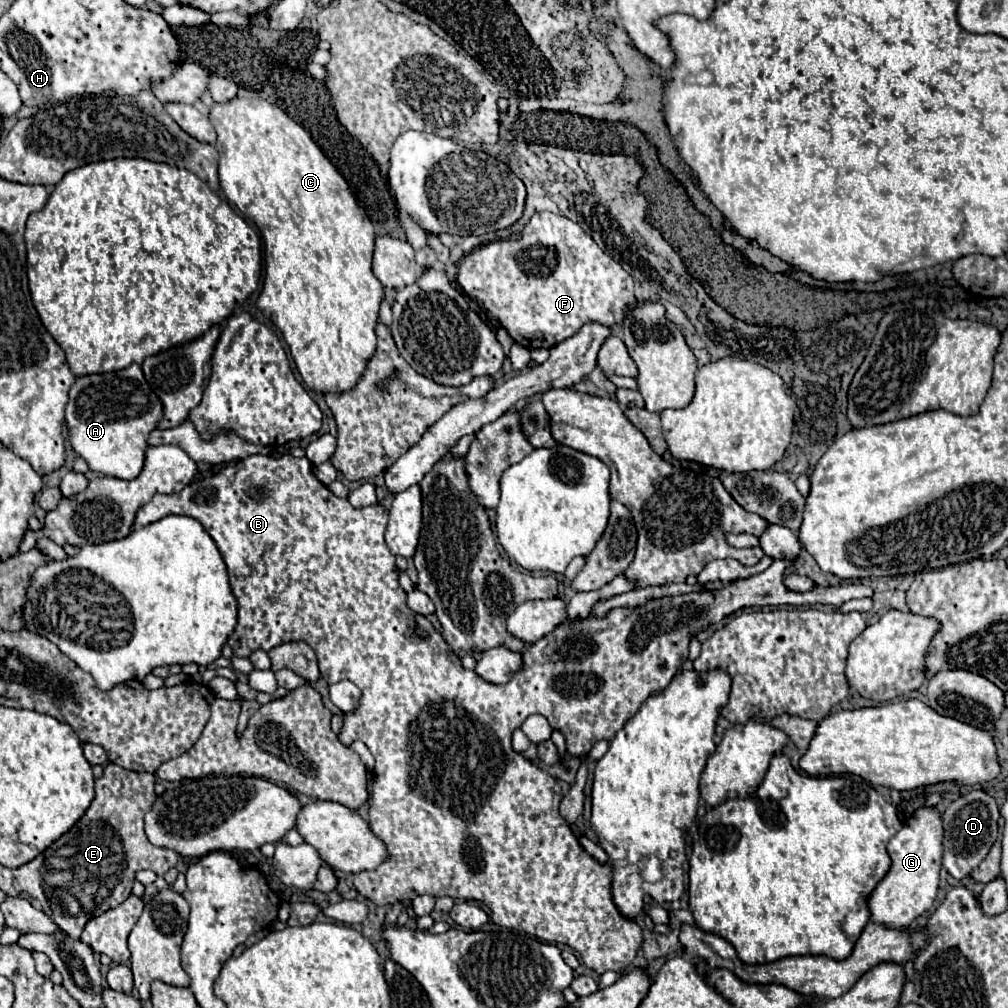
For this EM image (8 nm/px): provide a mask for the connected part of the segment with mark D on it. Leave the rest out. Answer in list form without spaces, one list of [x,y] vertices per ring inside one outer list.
[[[971,791],[957,801],[953,801],[945,813],[941,815],[943,821],[943,867],[953,875],[955,879],[965,879],[969,873],[985,859],[991,845],[997,839],[997,819],[999,819],[999,807],[991,795],[985,791]]]

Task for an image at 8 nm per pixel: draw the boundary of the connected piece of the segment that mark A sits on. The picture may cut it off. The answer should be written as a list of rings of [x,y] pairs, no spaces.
[[[139,365],[113,373],[77,377],[65,407],[73,451],[87,461],[91,471],[117,479],[135,479],[141,473],[149,431],[157,427],[161,415],[161,401],[151,391]]]

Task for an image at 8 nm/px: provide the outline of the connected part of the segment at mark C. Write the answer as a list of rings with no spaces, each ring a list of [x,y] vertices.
[[[235,97],[227,103],[213,103],[209,119],[217,131],[221,189],[227,201],[257,225],[265,243],[265,281],[257,307],[283,333],[303,381],[313,391],[347,391],[361,377],[377,345],[375,323],[383,285],[371,273],[373,223],[355,201],[343,175],[281,107],[265,99]]]

